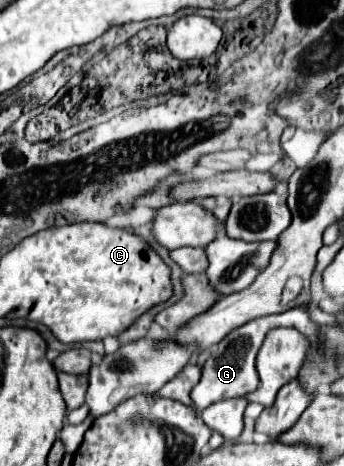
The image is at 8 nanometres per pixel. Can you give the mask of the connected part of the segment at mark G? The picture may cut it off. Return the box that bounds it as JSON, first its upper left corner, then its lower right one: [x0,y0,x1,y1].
[191,305,323,409]

